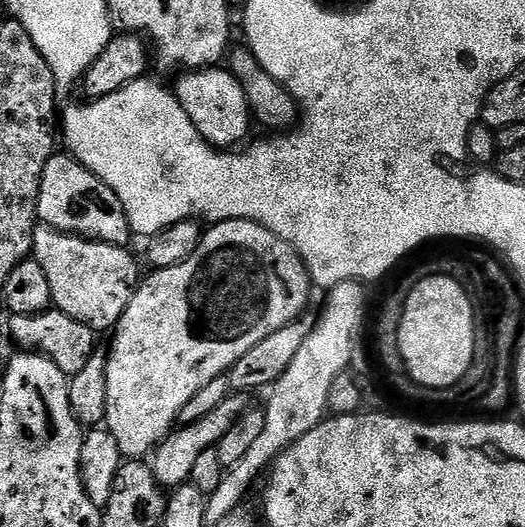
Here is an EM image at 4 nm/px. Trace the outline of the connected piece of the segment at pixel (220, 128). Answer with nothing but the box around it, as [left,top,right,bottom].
[175,68,251,148]

